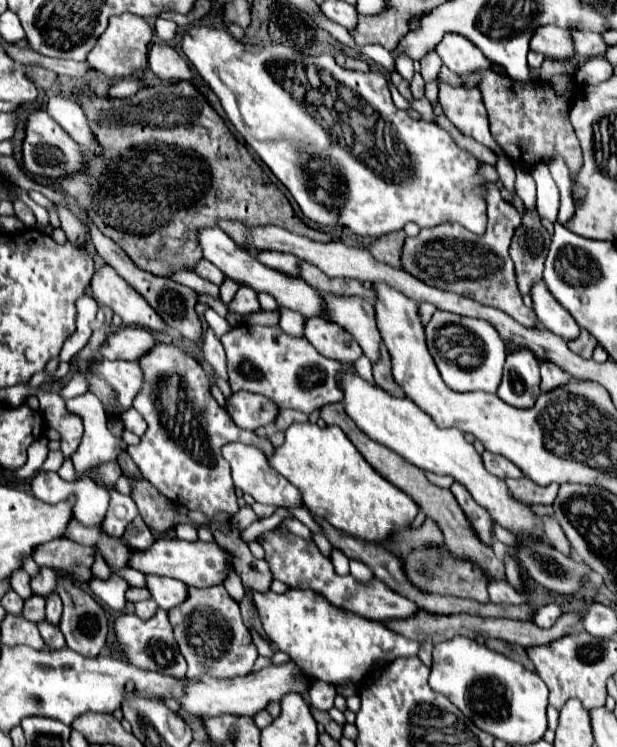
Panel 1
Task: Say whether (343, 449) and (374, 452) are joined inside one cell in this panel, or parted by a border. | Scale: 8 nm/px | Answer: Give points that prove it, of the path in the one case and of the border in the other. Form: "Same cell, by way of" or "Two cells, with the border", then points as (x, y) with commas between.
Two cells, with the border (329, 426), (337, 425), (340, 427), (348, 436), (348, 439), (358, 448), (364, 459), (367, 459), (367, 462), (384, 478)

